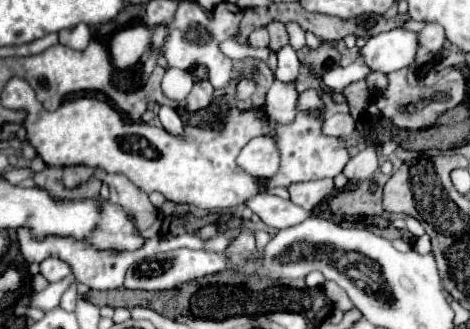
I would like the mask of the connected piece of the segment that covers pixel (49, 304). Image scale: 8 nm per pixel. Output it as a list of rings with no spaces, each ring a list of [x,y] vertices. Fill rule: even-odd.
[[[70,274],[66,280],[60,280],[58,284],[50,284],[50,286],[48,286],[46,290],[42,290],[42,292],[36,292],[36,294],[34,294],[34,300],[32,300],[32,306],[38,306],[38,308],[42,308],[42,310],[46,310],[46,308],[56,308],[58,302],[60,302],[62,292],[64,292],[72,282],[74,282],[74,276]]]

